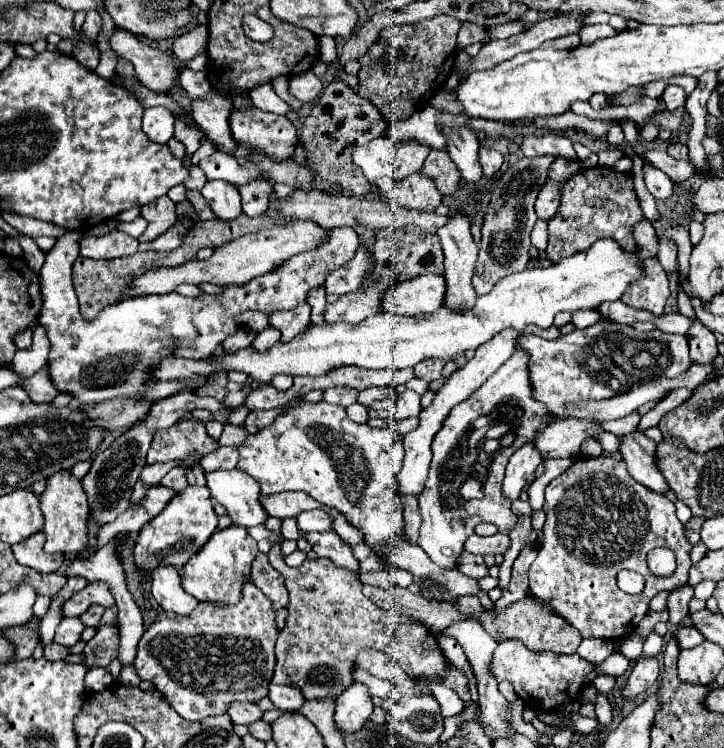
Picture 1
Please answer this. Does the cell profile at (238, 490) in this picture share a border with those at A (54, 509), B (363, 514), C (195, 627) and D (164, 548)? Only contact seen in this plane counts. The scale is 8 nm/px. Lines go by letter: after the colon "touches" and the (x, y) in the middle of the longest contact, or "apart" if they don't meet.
A: apart
B: touches (251, 476)
C: apart
D: touches (210, 493)

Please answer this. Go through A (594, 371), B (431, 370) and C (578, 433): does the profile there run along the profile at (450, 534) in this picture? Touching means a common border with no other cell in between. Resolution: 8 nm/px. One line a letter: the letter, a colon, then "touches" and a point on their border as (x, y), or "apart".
A: touches (531, 382)
B: apart
C: touches (542, 429)

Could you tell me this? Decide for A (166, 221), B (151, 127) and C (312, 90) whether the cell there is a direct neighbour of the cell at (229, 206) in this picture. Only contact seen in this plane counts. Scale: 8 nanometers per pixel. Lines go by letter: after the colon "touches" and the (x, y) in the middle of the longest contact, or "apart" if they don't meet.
A: apart
B: apart
C: apart

